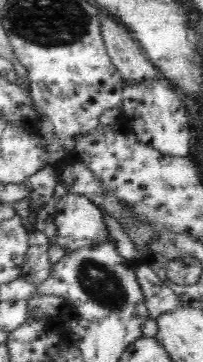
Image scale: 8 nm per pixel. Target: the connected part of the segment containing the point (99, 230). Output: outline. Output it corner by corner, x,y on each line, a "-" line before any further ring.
66,191
56,204
54,224
56,224
58,232
55,243
49,240
50,245
58,244
65,249
66,254
69,254
75,249
91,246
102,240
114,240
102,218
102,210
88,196

